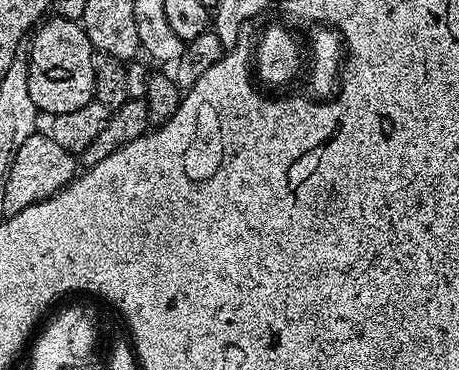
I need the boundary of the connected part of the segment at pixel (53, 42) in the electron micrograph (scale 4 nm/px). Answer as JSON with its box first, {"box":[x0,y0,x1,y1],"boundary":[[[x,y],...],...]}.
{"box":[26,16,96,114],"boundary":[[[57,16],[47,17],[33,31],[29,42],[30,54],[28,53],[26,58],[28,96],[32,96],[32,104],[36,104],[39,112],[43,114],[76,112],[76,108],[84,108],[84,104],[92,101],[94,97],[92,60],[96,49],[85,34],[81,21]]]}

